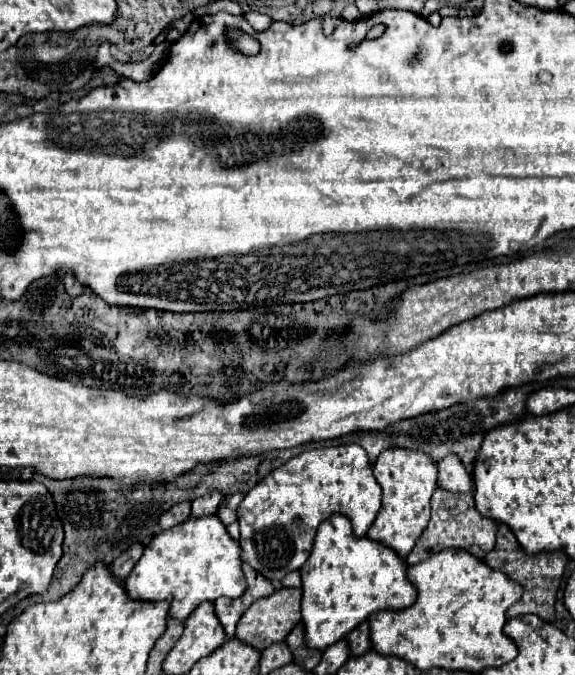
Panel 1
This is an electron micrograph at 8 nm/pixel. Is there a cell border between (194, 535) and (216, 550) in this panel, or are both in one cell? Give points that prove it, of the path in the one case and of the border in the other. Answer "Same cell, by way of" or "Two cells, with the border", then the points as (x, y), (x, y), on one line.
Same cell, by way of (205, 543)

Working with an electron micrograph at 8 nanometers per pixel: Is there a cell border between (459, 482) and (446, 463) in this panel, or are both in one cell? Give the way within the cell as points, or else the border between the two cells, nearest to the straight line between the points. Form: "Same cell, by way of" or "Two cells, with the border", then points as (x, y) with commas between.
Same cell, by way of (457, 475)

